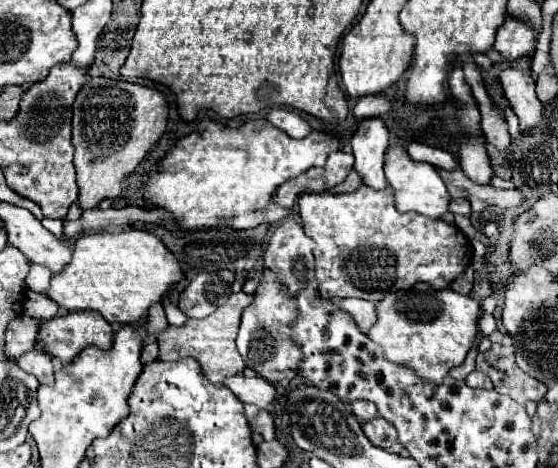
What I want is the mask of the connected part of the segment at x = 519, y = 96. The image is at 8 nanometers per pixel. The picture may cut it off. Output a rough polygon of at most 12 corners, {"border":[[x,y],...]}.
{"border":[[502,69],[500,81],[520,131],[542,121],[536,83],[518,69]]}

